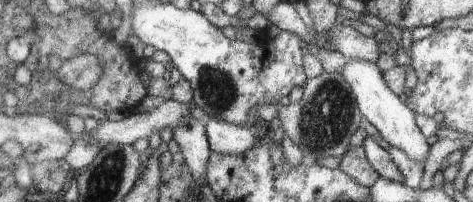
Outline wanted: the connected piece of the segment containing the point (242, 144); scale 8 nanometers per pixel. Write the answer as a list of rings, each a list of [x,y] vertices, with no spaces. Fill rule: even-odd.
[[[209,118],[205,121],[206,136],[213,152],[244,152],[250,150],[258,139],[249,128],[228,124]]]

